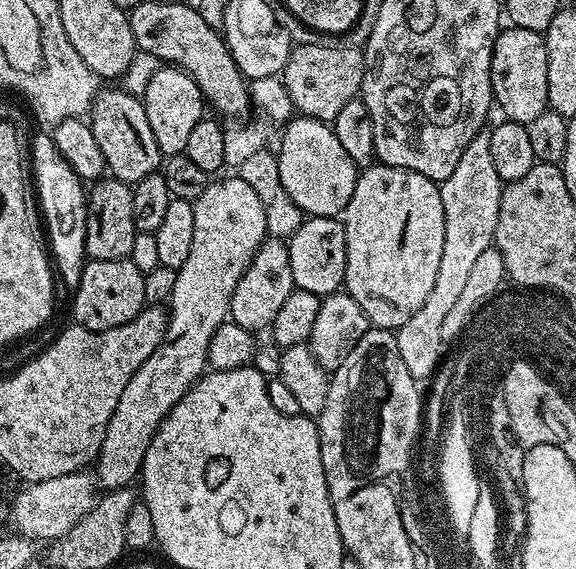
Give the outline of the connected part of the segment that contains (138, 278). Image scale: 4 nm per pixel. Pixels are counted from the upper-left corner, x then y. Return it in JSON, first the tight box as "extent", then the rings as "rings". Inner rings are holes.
{"extent":[72,260,146,331],"rings":[[[86,260],[83,275],[72,294],[72,297],[74,296],[72,320],[85,329],[107,331],[111,327],[119,327],[135,319],[135,315],[139,315],[139,311],[146,308],[143,295],[144,282],[145,274],[141,273],[139,267],[135,267],[135,263],[131,260]]]}

